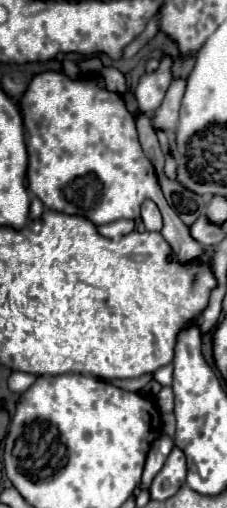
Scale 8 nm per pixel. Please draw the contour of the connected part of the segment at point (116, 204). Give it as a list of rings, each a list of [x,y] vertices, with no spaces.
[[[43,71],[35,75],[23,93],[21,101],[21,115],[27,129],[27,151],[29,151],[29,189],[43,201],[47,209],[65,213],[65,215],[81,215],[87,217],[95,225],[105,225],[117,219],[132,219],[131,212],[138,213],[140,200],[153,199],[163,215],[163,231],[161,235],[173,247],[177,261],[187,265],[193,261],[207,261],[205,247],[191,239],[189,229],[181,223],[179,215],[165,203],[161,195],[161,187],[155,175],[151,161],[145,157],[139,135],[135,129],[135,119],[127,111],[125,101],[119,93],[107,89],[103,77],[93,79],[71,79],[61,71]]]

